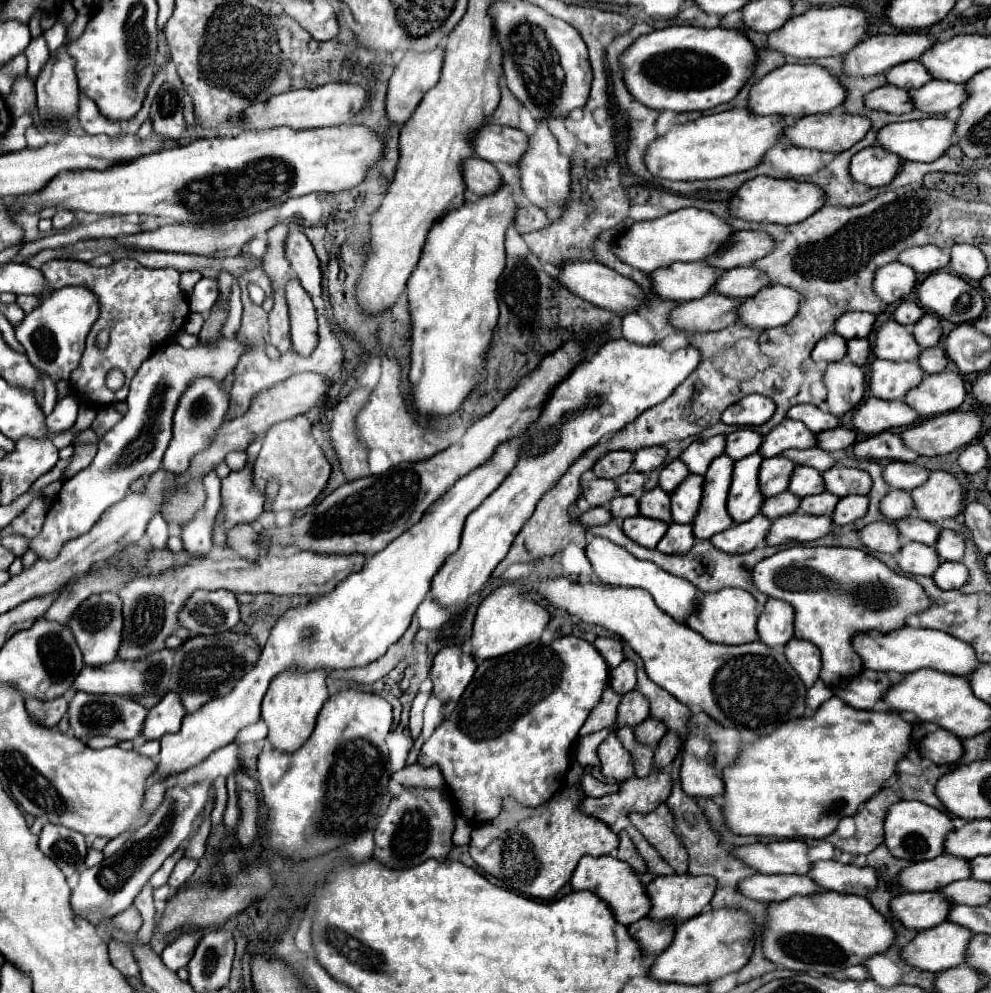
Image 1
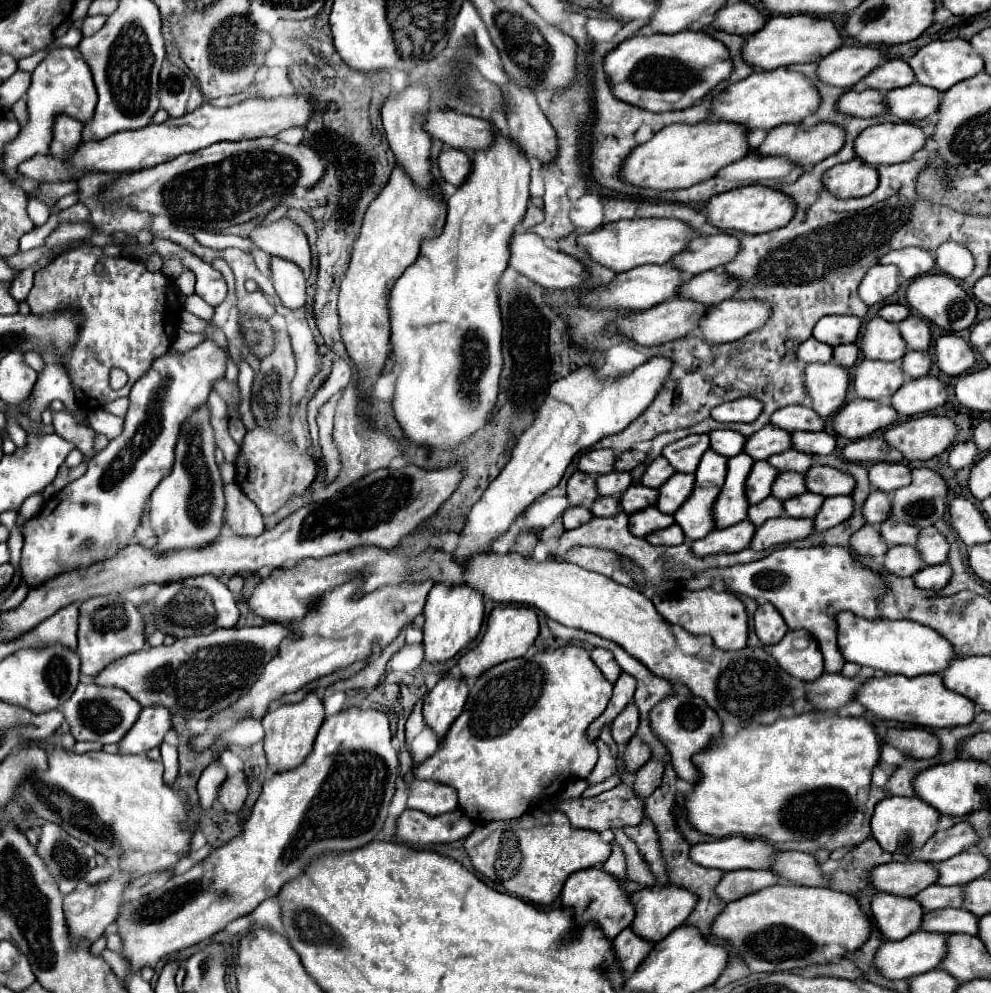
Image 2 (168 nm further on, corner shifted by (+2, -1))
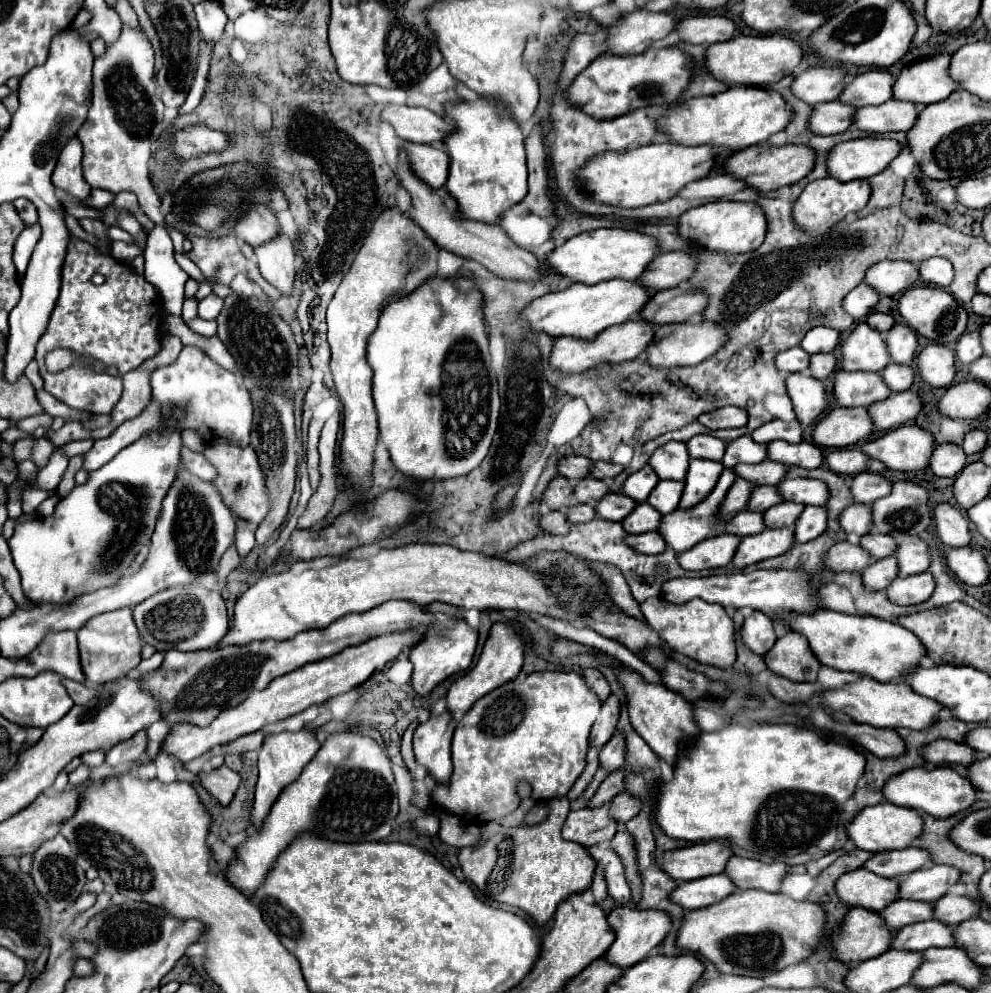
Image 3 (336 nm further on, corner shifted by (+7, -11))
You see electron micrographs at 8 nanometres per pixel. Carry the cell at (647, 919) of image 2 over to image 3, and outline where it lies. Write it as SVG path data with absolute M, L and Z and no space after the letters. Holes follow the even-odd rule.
M629 906L613 908L609 914L609 924L615 928L617 938L605 956L609 958L609 962L613 962L621 968L629 968L633 964L641 962L643 958L647 958L649 952L655 950L671 930L671 918L667 918L667 914L663 914L663 910L635 910Z

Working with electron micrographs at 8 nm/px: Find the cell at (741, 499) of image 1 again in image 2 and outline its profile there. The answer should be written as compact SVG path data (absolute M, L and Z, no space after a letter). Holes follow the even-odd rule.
M744 452L728 458L726 482L712 506L714 528L728 528L746 518L748 500L744 496L744 480L748 478L752 464L754 460Z

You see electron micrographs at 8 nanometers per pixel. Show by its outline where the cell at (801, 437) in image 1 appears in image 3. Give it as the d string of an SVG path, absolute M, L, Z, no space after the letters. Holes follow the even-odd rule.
M741 436L727 444L723 466L733 468L737 464L759 464L767 458L767 446L757 444L751 436Z

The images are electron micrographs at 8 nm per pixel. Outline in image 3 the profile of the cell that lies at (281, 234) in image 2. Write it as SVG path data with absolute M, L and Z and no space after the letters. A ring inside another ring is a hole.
M255 204L255 206L249 206L245 214L241 214L241 218L235 224L235 234L255 248L275 238L275 234L281 234L281 226L275 214L267 206Z

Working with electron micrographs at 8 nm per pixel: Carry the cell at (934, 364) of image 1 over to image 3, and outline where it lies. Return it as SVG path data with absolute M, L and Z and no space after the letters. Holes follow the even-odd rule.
M889 364L883 372L881 372L885 384L893 390L893 392L905 392L913 386L913 378L915 372L911 366L905 364Z

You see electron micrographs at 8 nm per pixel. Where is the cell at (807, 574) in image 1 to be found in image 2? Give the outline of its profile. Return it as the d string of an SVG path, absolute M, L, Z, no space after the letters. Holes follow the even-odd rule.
M788 546L750 564L710 568L706 572L694 574L692 580L682 580L682 586L688 590L704 590L712 588L716 582L734 594L746 594L758 602L774 604L790 630L808 630L818 640L824 654L824 672L840 672L844 666L844 658L836 646L834 616L842 610L850 610L862 618L880 618L876 600L882 596L884 586L884 580L878 574L860 566L852 554L840 546Z

